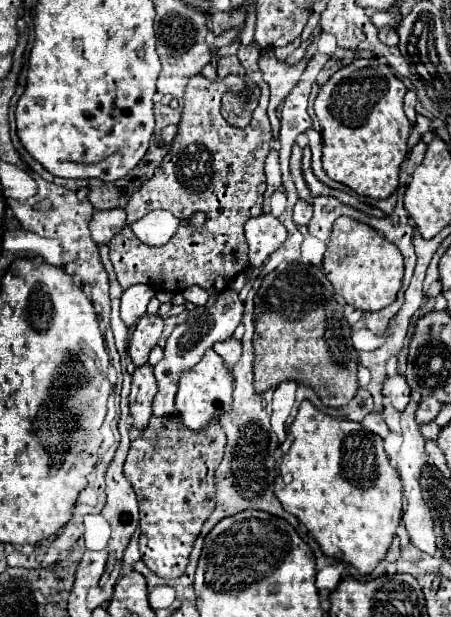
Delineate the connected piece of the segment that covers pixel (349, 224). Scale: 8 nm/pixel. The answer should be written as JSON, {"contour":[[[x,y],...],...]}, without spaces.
{"contour":[[[340,216],[334,222],[322,270],[334,292],[362,312],[382,310],[392,304],[404,276],[402,254],[396,250],[396,246],[392,246],[392,242],[388,242],[378,230],[372,230],[368,224],[348,216]]]}

